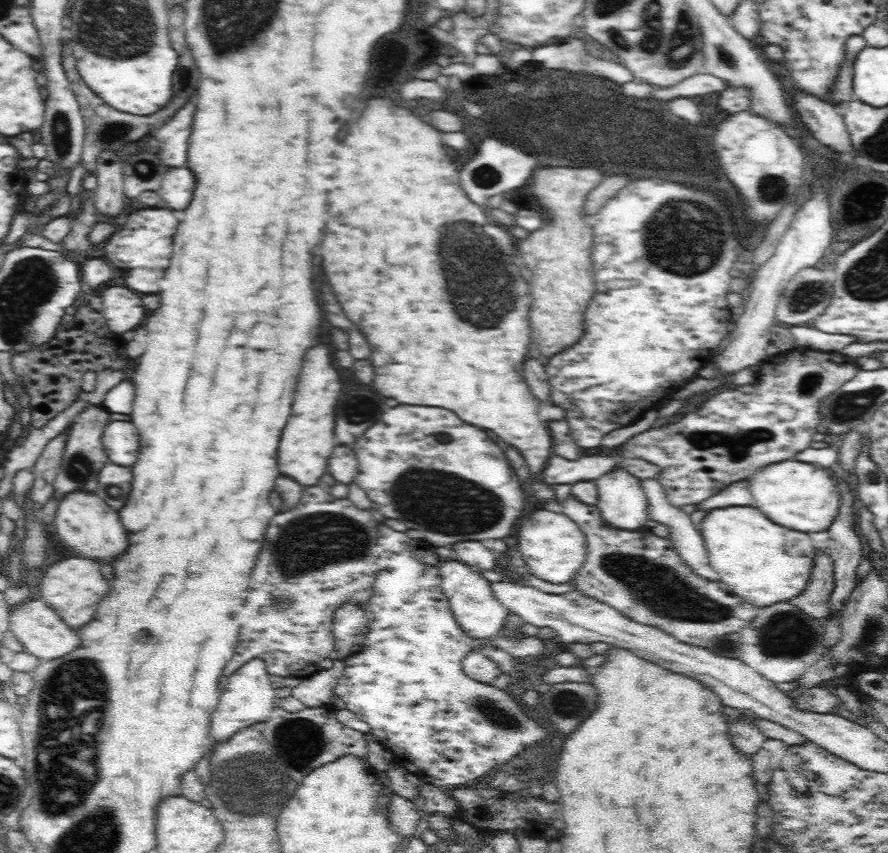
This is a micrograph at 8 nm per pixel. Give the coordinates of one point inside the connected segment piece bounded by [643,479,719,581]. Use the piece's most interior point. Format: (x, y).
(684, 530)

